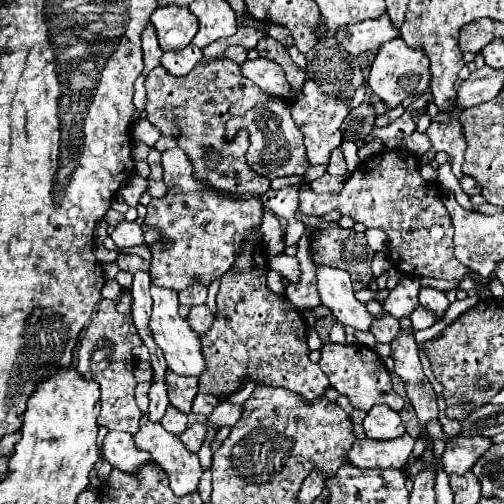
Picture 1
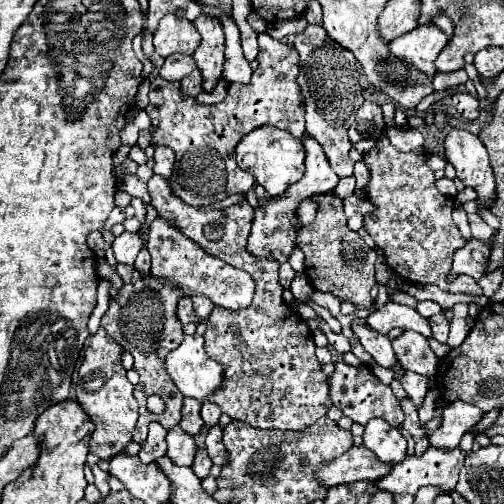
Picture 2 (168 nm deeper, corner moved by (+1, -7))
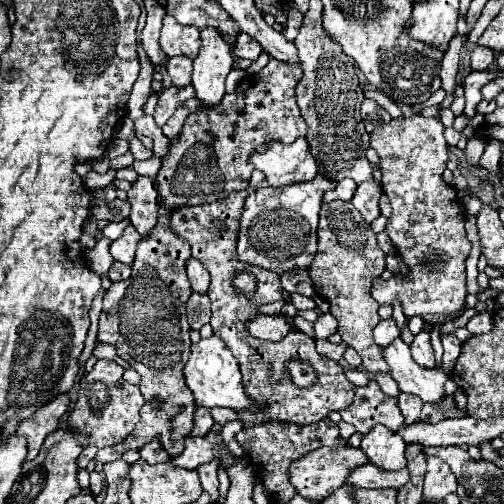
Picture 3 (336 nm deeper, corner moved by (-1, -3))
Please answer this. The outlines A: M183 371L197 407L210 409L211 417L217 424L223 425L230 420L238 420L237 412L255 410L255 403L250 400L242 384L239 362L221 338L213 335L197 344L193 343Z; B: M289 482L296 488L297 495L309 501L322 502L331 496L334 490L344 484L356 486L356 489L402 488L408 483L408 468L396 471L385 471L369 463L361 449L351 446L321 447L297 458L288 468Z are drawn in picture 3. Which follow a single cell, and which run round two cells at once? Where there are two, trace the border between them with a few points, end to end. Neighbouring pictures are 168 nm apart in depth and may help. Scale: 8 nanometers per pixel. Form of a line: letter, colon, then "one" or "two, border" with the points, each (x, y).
A: two, border (210, 409), (215, 406), (228, 407), (236, 412)
B: two, border (368, 463), (358, 465), (345, 478), (344, 483)

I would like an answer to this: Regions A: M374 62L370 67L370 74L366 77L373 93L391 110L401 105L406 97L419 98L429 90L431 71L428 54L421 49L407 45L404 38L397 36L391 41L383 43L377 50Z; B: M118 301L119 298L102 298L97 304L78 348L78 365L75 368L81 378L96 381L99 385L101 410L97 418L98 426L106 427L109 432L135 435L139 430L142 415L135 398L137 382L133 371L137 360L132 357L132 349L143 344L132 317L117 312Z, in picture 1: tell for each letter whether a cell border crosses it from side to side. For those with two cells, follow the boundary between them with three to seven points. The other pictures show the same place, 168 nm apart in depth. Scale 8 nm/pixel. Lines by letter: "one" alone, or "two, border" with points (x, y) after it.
A: one
B: one

